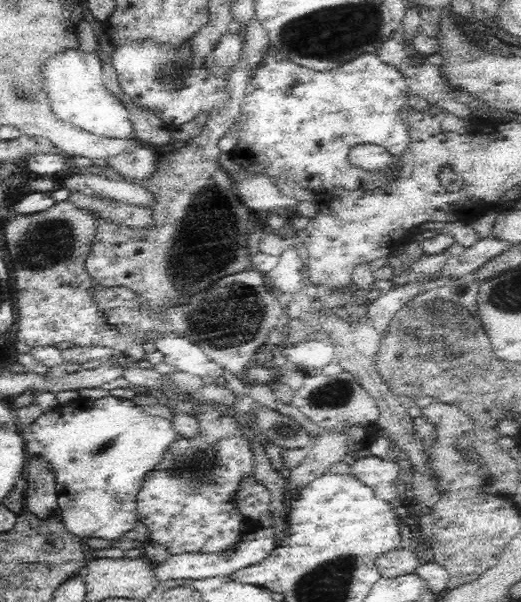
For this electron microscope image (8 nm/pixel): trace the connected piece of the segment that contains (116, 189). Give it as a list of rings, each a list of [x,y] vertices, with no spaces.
[[[73,174],[63,178],[63,182],[57,186],[70,193],[79,192],[89,197],[142,207],[147,207],[155,198],[143,186],[130,181],[109,180],[101,174]]]

